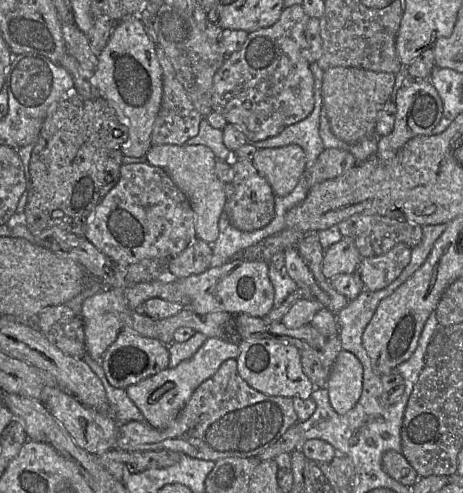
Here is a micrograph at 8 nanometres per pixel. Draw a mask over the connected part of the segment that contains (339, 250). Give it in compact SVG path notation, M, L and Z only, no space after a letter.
M343 237L339 242L324 251L322 273L329 280L340 274L358 271L362 257L350 237Z

